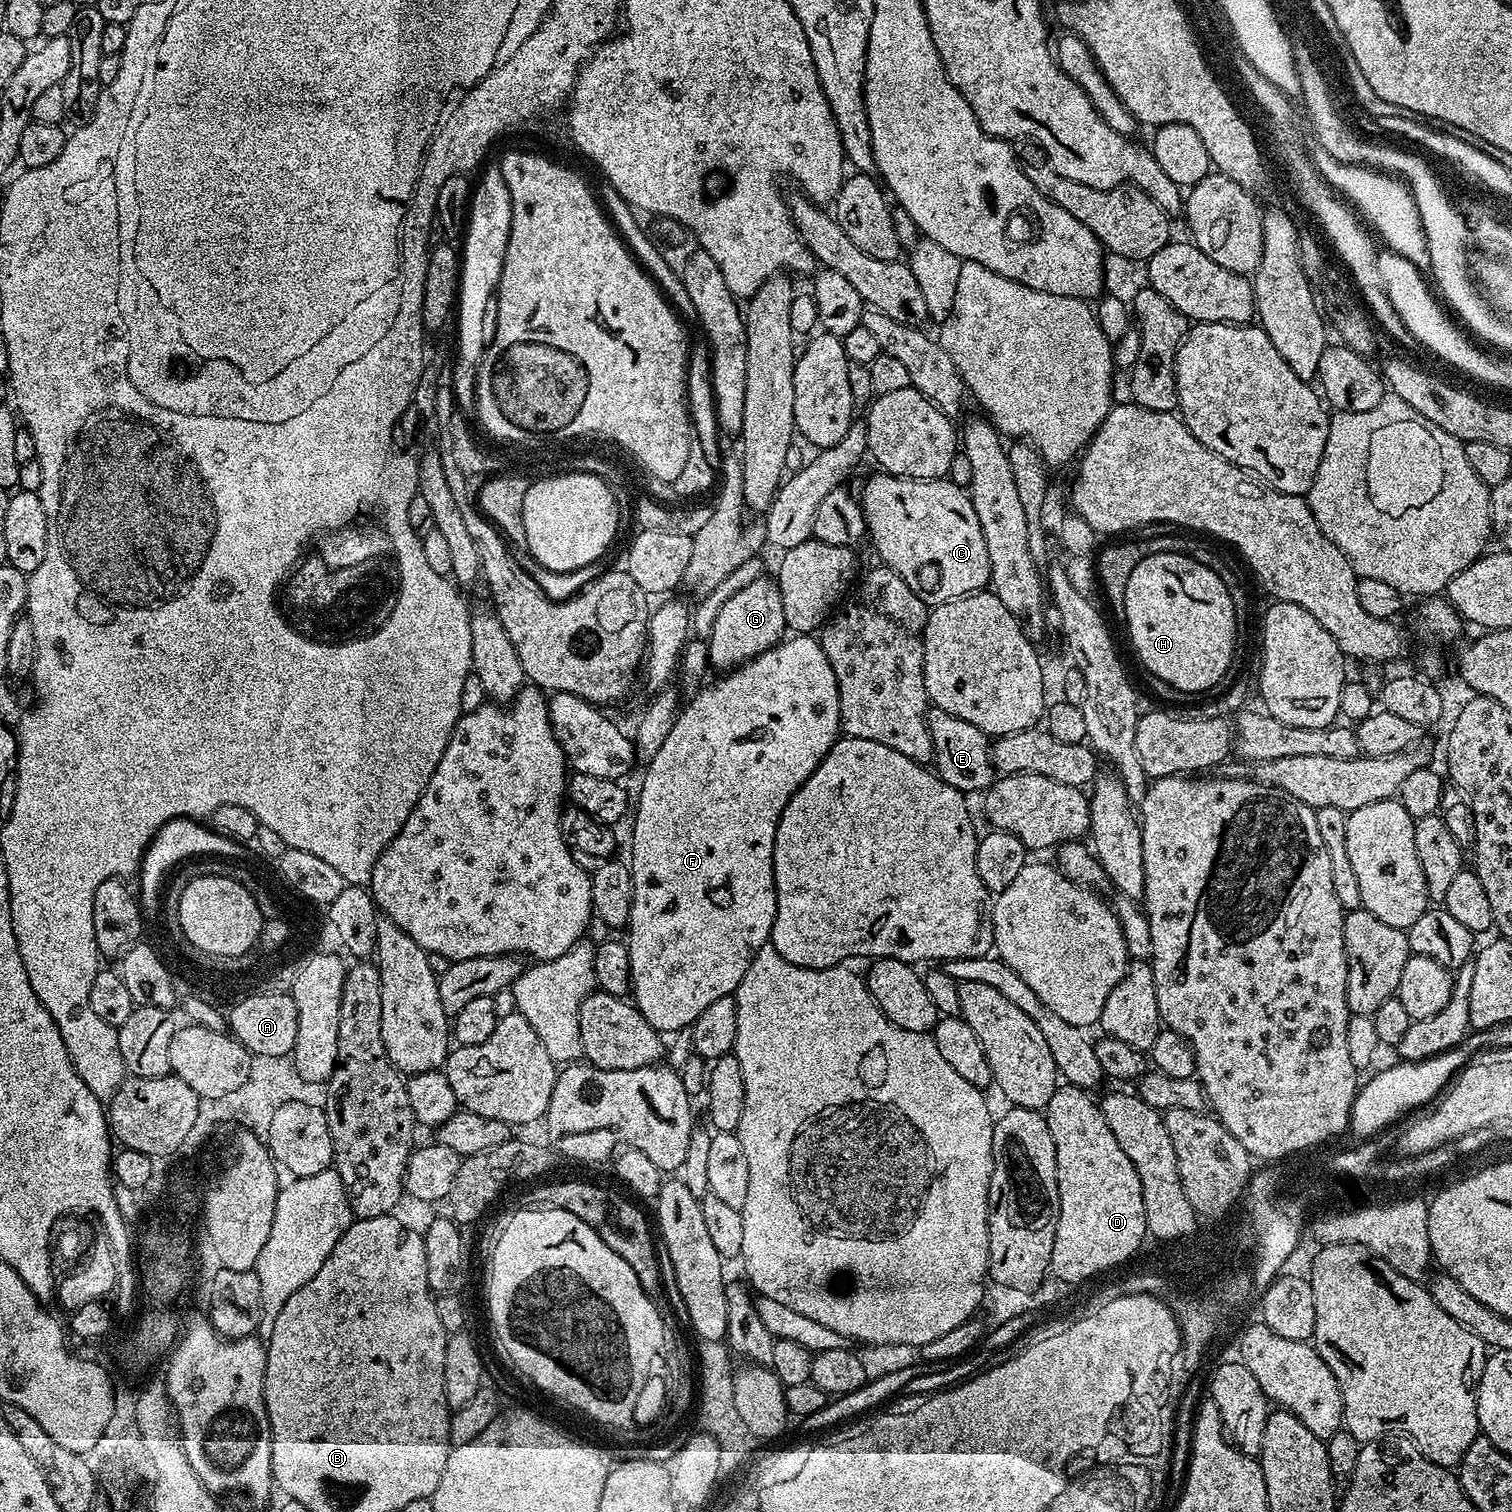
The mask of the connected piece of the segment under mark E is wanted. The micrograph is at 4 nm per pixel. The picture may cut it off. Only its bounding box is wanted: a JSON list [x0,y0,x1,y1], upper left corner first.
[928,706,994,794]

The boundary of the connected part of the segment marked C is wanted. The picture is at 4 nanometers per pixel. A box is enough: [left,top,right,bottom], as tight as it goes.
[858,475,990,606]

